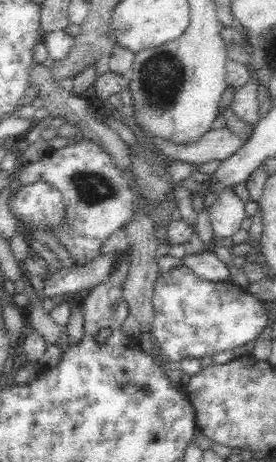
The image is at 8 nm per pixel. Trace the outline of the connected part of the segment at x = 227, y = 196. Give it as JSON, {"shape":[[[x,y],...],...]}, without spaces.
{"shape":[[[233,188],[218,191],[207,212],[215,237],[220,238],[232,237],[240,229],[242,219],[246,216],[245,203]]]}

